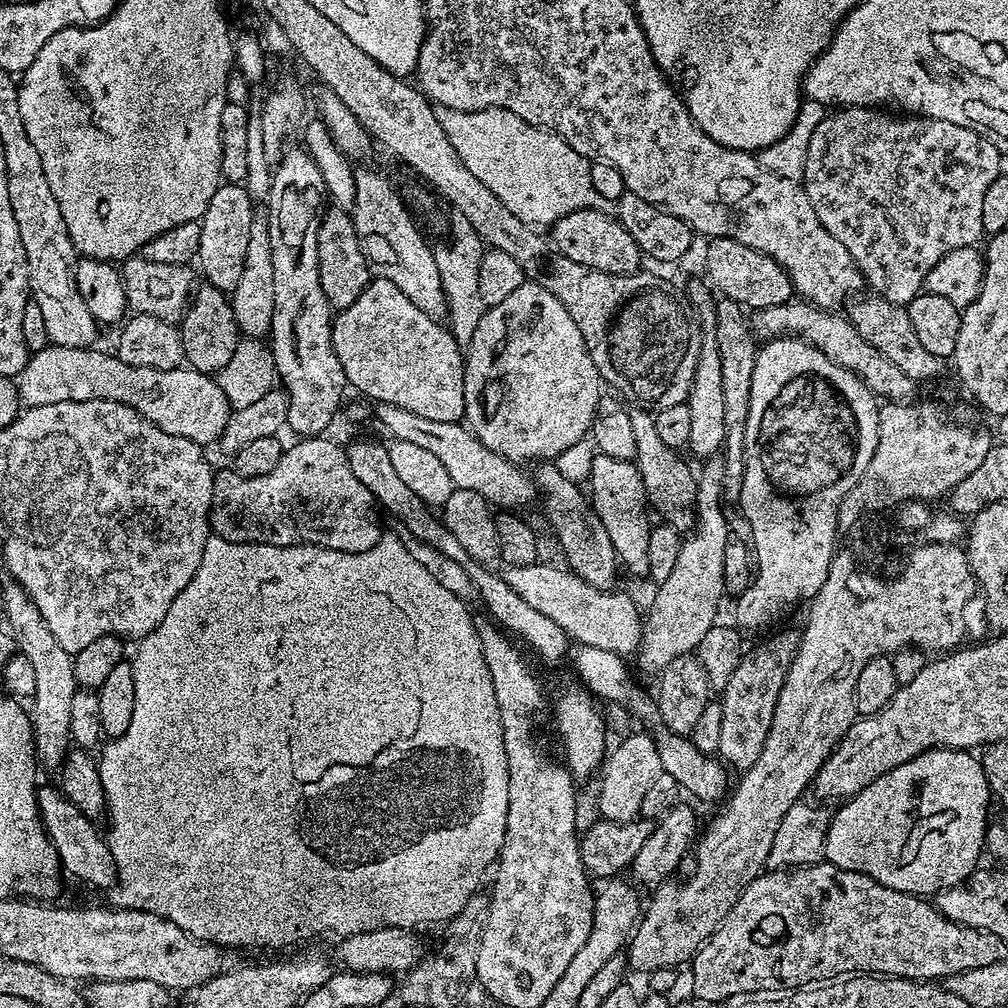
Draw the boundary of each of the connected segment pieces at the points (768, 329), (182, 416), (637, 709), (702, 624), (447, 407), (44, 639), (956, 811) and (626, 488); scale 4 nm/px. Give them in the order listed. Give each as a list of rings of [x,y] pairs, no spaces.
[[[793,298],[788,301],[787,304],[783,304],[782,306],[766,306],[765,308],[757,308],[755,311],[751,313],[750,323],[752,325],[752,335],[756,337],[757,341],[764,342],[764,340],[768,340],[767,342],[776,342],[781,338],[799,338],[809,344],[812,347],[816,348],[818,351],[823,352],[824,355],[829,356],[834,363],[838,366],[842,366],[846,370],[850,370],[854,375],[859,376],[861,380],[864,381],[865,384],[868,385],[869,388],[872,389],[872,393],[876,395],[881,401],[884,402],[908,402],[913,399],[912,396],[916,392],[916,388],[918,388],[917,381],[912,380],[910,378],[910,374],[906,374],[905,371],[900,370],[898,366],[894,364],[894,362],[890,362],[890,358],[886,358],[886,354],[878,354],[878,350],[874,350],[874,346],[870,346],[870,342],[866,342],[866,338],[862,338],[862,334],[858,334],[858,330],[855,326],[853,326],[851,319],[847,315],[844,316],[836,316],[840,314],[833,314],[831,311],[817,308],[815,304],[803,299],[803,298]]]
[[[49,343],[48,347],[31,353],[26,366],[18,377],[20,399],[29,408],[50,406],[54,402],[90,402],[91,400],[113,400],[130,406],[142,418],[154,422],[166,434],[174,434],[178,438],[186,438],[201,446],[214,445],[224,435],[228,420],[234,408],[229,403],[222,386],[209,373],[199,372],[187,366],[170,370],[154,370],[150,366],[130,366],[122,362],[120,357],[111,351],[99,352],[99,347],[71,348]]]
[[[581,645],[575,650],[577,652],[574,656],[574,666],[580,676],[579,681],[594,696],[620,704],[643,723],[641,725],[655,742],[663,771],[671,774],[686,794],[688,792],[706,802],[720,798],[722,800],[729,787],[727,767],[717,757],[698,750],[689,737],[674,735],[671,732],[662,722],[661,711],[657,708],[655,697],[635,682],[625,664],[627,661],[614,651],[598,647]]]
[[[712,458],[707,461],[708,464],[704,469],[699,469],[698,483],[696,486],[696,518],[697,525],[691,532],[687,533],[680,541],[680,549],[678,550],[678,563],[674,565],[674,570],[670,573],[670,578],[666,578],[666,582],[662,582],[655,589],[656,597],[652,600],[652,605],[649,606],[648,612],[646,608],[646,619],[643,621],[643,632],[641,634],[641,642],[638,649],[638,657],[640,656],[640,668],[644,672],[652,672],[652,674],[659,674],[666,666],[670,666],[670,662],[674,662],[674,658],[679,656],[686,656],[695,653],[698,642],[702,642],[702,637],[706,635],[706,630],[710,630],[712,625],[717,623],[718,616],[716,611],[720,608],[720,599],[725,599],[726,593],[724,590],[724,579],[722,578],[722,558],[726,555],[726,542],[729,540],[728,534],[728,518],[726,515],[724,500],[724,466],[719,459]]]
[[[379,278],[369,279],[366,290],[362,290],[362,294],[358,294],[358,298],[350,306],[339,309],[335,313],[332,321],[332,345],[338,354],[338,362],[342,362],[342,370],[344,371],[344,379],[349,385],[352,384],[364,396],[369,396],[372,402],[382,404],[393,404],[402,410],[410,410],[410,414],[419,414],[421,418],[430,418],[430,422],[460,422],[464,420],[464,362],[465,353],[462,351],[461,345],[456,343],[455,336],[447,327],[444,328],[439,319],[435,316],[427,316],[422,314],[422,310],[418,310],[418,306],[414,306],[414,302],[410,302],[410,298],[406,298],[406,294],[402,294],[402,290],[398,290],[398,286],[394,286],[394,282],[382,280]]]
[[[11,578],[5,581],[4,616],[8,619],[6,624],[12,637],[16,639],[19,655],[29,659],[36,675],[30,704],[32,728],[36,738],[36,758],[41,769],[49,768],[56,774],[63,769],[64,759],[68,757],[72,744],[70,710],[74,707],[74,694],[78,691],[76,662],[73,653],[62,650],[62,645],[58,638],[54,638],[50,626],[46,626],[46,618],[42,618],[38,606],[34,606],[23,586]]]
[[[941,747],[930,748],[927,752],[923,752],[921,756],[915,756],[910,762],[906,762],[889,772],[882,773],[877,780],[870,782],[870,786],[863,788],[857,796],[843,801],[837,807],[840,808],[837,812],[833,811],[831,813],[828,821],[828,833],[826,834],[826,846],[824,847],[824,860],[829,864],[838,866],[842,870],[860,872],[863,876],[868,876],[887,888],[893,888],[899,892],[911,892],[912,895],[921,898],[931,897],[933,894],[941,892],[943,888],[949,888],[965,880],[971,872],[976,871],[981,863],[980,851],[982,853],[985,851],[986,837],[990,827],[990,821],[988,821],[988,800],[991,801],[993,799],[981,761],[976,756],[975,758],[972,756],[975,755],[968,750]]]
[[[593,455],[592,460],[592,492],[590,488],[590,503],[592,508],[602,518],[602,526],[606,526],[606,534],[610,534],[610,543],[614,545],[614,554],[617,561],[632,576],[647,577],[650,570],[648,560],[648,544],[650,542],[650,530],[653,525],[648,521],[650,509],[646,490],[642,482],[642,474],[636,469],[635,463],[622,458],[610,458],[609,456]]]

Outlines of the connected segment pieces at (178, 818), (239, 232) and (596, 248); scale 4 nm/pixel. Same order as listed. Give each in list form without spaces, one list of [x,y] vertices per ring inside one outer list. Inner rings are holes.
[[[215,534],[209,535],[206,546],[202,550],[202,562],[198,562],[198,570],[194,578],[190,578],[190,586],[186,586],[186,590],[182,590],[182,594],[178,594],[178,598],[170,602],[170,610],[166,610],[166,618],[162,618],[162,622],[149,636],[139,641],[140,649],[137,650],[136,657],[131,657],[130,663],[134,670],[134,718],[130,718],[130,726],[126,734],[109,739],[108,745],[105,743],[98,752],[98,767],[103,780],[106,801],[106,820],[108,816],[109,822],[112,823],[112,829],[106,832],[106,839],[117,860],[120,877],[119,903],[126,908],[141,908],[144,912],[165,916],[167,920],[186,930],[188,935],[210,944],[219,944],[229,950],[282,948],[286,944],[308,940],[315,932],[337,932],[337,937],[343,938],[389,926],[412,930],[417,927],[415,924],[436,924],[439,920],[447,922],[458,915],[466,906],[466,902],[477,895],[479,888],[476,887],[479,886],[484,871],[488,867],[489,871],[499,857],[500,847],[506,834],[506,810],[508,809],[508,763],[496,691],[476,633],[476,620],[468,613],[468,607],[465,601],[459,600],[446,590],[426,570],[406,550],[406,546],[395,534],[381,535],[376,545],[370,550],[361,552],[343,552],[333,548],[323,548],[317,544],[291,544],[290,546],[239,544]]]
[[[221,183],[216,189],[210,206],[206,206],[204,219],[200,221],[202,242],[198,246],[198,265],[204,271],[209,285],[220,292],[230,294],[242,278],[242,266],[246,262],[246,245],[250,242],[250,226],[254,219],[254,201],[243,184]]]
[[[588,209],[571,212],[556,220],[550,228],[553,247],[579,265],[615,276],[630,276],[641,269],[643,252],[620,221],[606,213],[603,209]]]

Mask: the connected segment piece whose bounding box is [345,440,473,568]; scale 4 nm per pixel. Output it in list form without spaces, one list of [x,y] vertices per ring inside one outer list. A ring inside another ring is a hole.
[[[358,440],[347,445],[345,449],[348,461],[350,462],[350,470],[354,473],[354,478],[361,482],[362,486],[370,490],[377,503],[387,512],[394,516],[396,520],[406,525],[408,530],[416,536],[420,541],[428,543],[432,547],[446,554],[458,562],[464,568],[470,564],[473,557],[463,549],[462,544],[454,534],[450,533],[441,520],[441,517],[431,508],[430,505],[423,502],[422,498],[410,491],[408,487],[401,481],[393,463],[391,463],[388,446],[380,444],[374,440]]]

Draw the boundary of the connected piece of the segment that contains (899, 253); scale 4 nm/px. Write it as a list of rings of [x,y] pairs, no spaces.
[[[844,106],[823,120],[810,138],[802,183],[818,222],[850,250],[850,258],[860,267],[867,287],[891,304],[906,306],[920,295],[926,274],[950,250],[981,243],[980,236],[985,235],[982,198],[986,198],[990,182],[1001,175],[1002,153],[975,127],[930,120],[919,114],[891,116],[880,110],[876,106]]]

